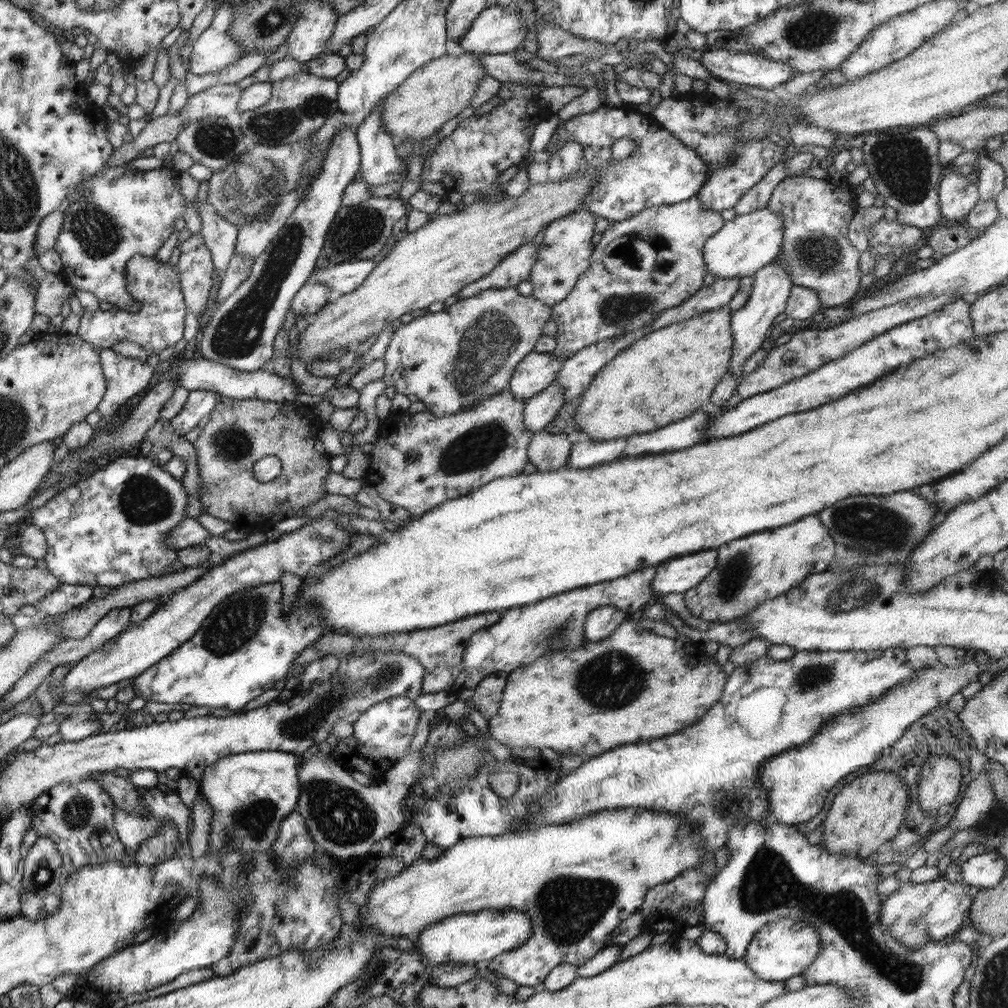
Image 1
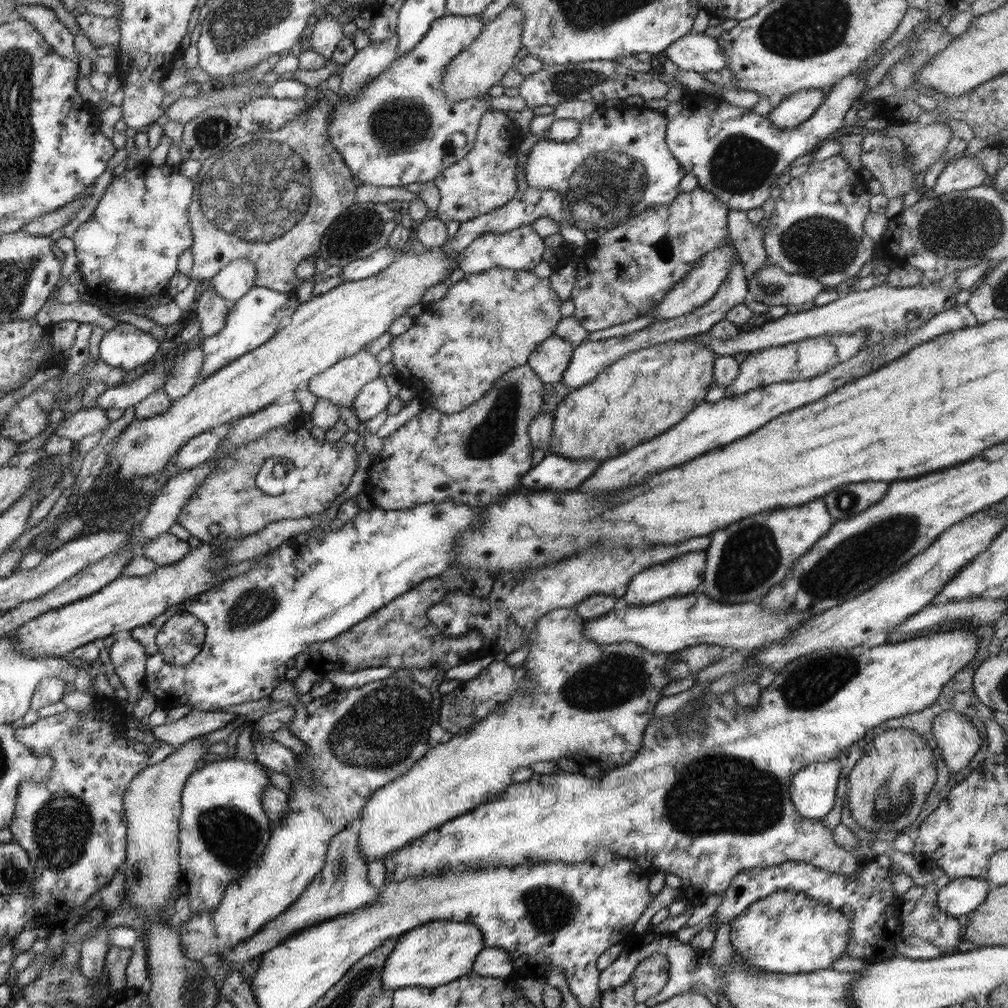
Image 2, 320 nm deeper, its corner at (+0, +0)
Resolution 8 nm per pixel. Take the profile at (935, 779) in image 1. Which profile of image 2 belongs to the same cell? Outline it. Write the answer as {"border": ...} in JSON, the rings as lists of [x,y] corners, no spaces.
{"border":[[[946,711],[938,714],[938,718],[932,722],[932,733],[942,750],[942,758],[954,774],[970,764],[982,744],[976,726],[964,715]]]}

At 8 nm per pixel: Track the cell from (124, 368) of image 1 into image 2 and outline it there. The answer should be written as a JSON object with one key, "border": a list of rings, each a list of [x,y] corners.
{"border":[[[122,323],[105,331],[99,345],[100,359],[110,366],[123,368],[134,374],[134,368],[152,360],[158,352],[158,340],[129,323]]]}

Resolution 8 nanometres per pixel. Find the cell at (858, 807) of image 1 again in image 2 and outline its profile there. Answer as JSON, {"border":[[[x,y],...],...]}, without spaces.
{"border":[[[900,728],[900,730],[882,732],[866,746],[866,754],[856,762],[856,766],[853,766],[849,774],[848,802],[853,819],[860,826],[872,832],[882,833],[902,831],[915,822],[931,793],[932,786],[936,784],[934,752],[926,742],[927,740],[915,730],[902,730]]]}

